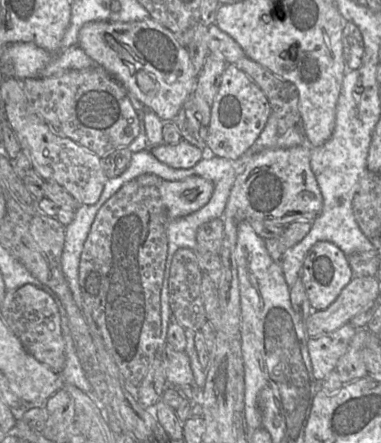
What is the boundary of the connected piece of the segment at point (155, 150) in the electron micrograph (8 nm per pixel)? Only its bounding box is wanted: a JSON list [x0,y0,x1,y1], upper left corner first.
[148,140,203,168]

